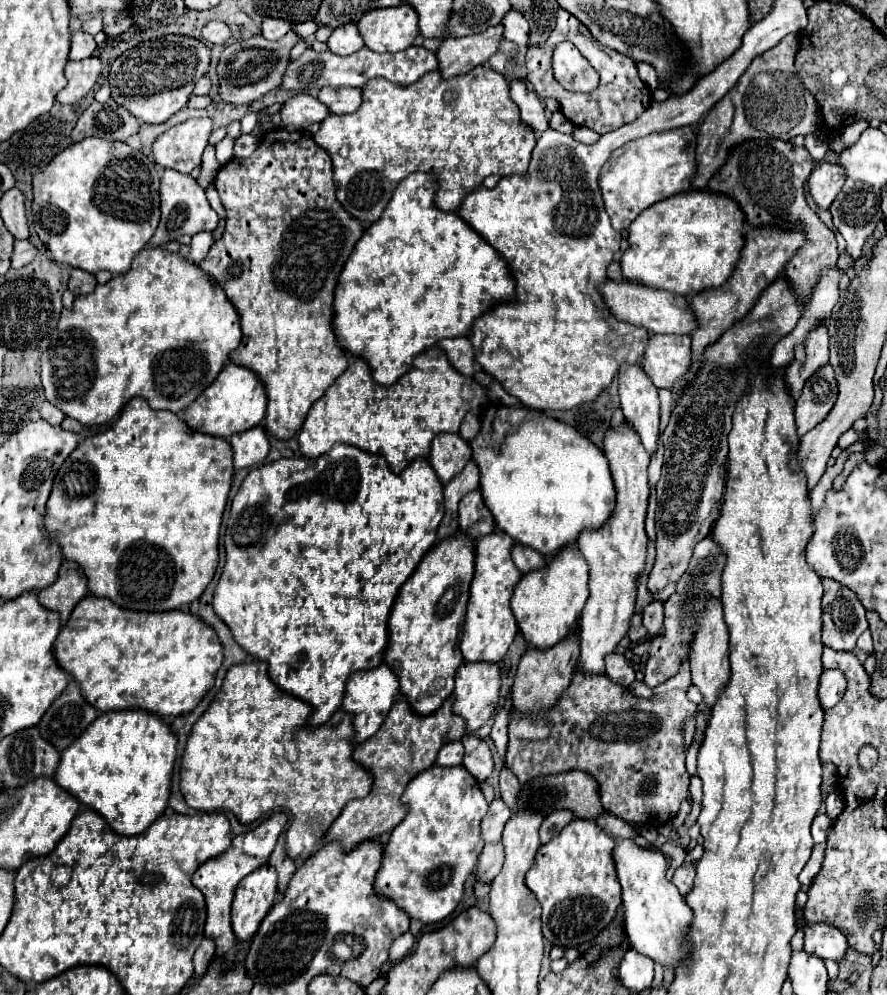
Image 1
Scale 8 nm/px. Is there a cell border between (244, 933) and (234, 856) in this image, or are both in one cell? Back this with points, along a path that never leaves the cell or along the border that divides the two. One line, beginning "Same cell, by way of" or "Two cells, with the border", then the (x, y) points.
Two cells, with the border (236, 939), (231, 925), (230, 912), (237, 887), (246, 876), (249, 876), (249, 873), (268, 864)

